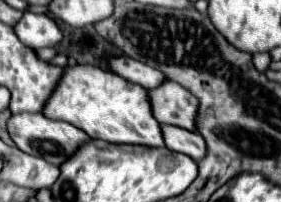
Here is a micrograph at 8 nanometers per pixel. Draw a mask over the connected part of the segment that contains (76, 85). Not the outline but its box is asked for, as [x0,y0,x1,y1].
[43,66,163,146]

